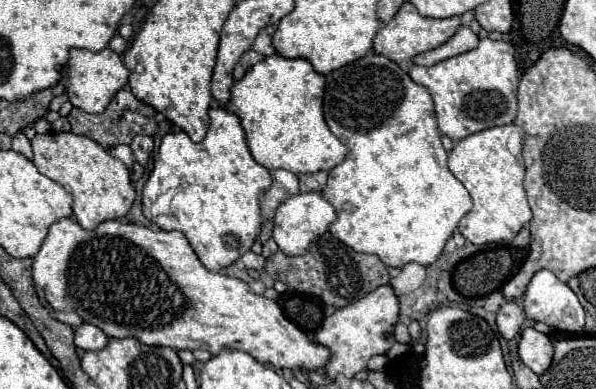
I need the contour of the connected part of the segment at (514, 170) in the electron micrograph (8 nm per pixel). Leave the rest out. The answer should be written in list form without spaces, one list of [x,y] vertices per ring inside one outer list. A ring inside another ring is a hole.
[[[502,125],[468,135],[460,139],[448,153],[448,169],[468,189],[474,201],[472,211],[466,213],[458,223],[460,233],[474,245],[514,239],[518,231],[532,219],[524,191],[524,165],[506,147],[514,129],[516,125]]]

